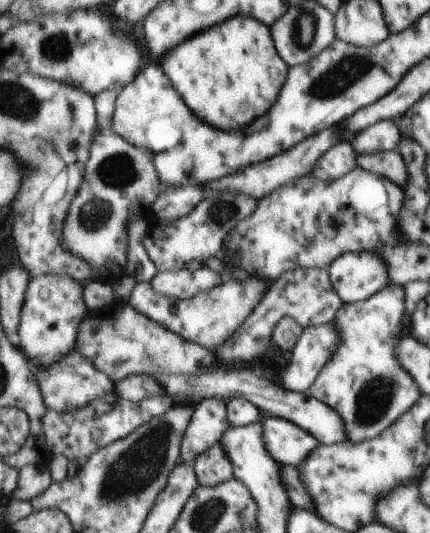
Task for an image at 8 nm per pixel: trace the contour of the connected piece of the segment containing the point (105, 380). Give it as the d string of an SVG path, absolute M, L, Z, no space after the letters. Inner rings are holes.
M78 349L65 356L56 365L35 370L48 408L59 413L74 413L84 409L85 406L90 406L94 401L106 397L116 390L115 382L109 375L98 370L97 366L82 356Z

